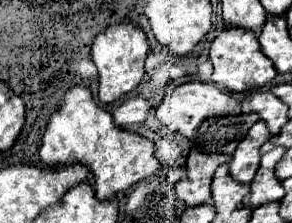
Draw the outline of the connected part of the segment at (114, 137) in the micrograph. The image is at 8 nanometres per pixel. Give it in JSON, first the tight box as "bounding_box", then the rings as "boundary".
{"bounding_box":[39,84,159,200],"boundary":[[[79,84],[71,86],[65,92],[63,104],[57,112],[51,114],[39,148],[39,156],[47,166],[67,166],[75,162],[89,166],[95,176],[95,194],[101,200],[127,190],[129,186],[147,176],[153,176],[159,170],[155,144],[139,134],[125,132],[115,126],[111,112],[107,112],[93,100],[93,94],[87,86]]]}

